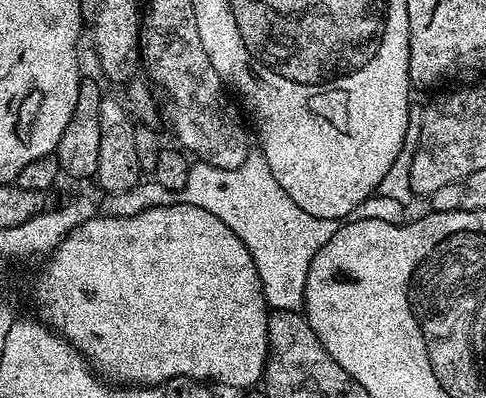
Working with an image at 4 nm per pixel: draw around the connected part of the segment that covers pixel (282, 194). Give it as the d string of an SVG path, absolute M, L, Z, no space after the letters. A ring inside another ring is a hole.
M260 150L250 151L247 162L235 170L190 163L187 186L183 186L179 196L163 190L163 186L156 182L149 182L149 185L138 182L131 186L131 190L116 193L114 200L117 200L111 208L114 216L138 216L144 208L175 204L180 200L182 204L199 206L199 210L215 214L219 222L227 222L227 226L235 230L239 242L247 246L261 279L265 303L273 310L293 310L304 301L305 273L312 266L315 254L319 254L319 250L339 231L338 221L315 218L291 202L283 186L275 182L275 174L271 174Z

